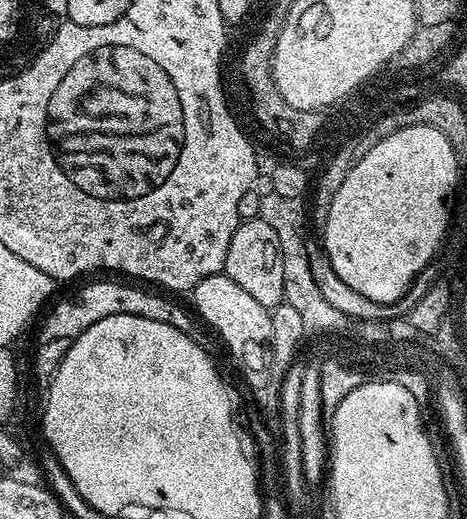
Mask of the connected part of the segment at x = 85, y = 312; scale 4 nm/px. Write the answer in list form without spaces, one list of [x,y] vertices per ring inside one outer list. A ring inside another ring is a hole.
[[[123,279],[115,280],[119,281],[91,281],[84,289],[77,290],[72,297],[59,302],[56,300],[46,310],[47,318],[44,319],[43,326],[39,329],[38,340],[42,342],[53,339],[74,339],[80,337],[93,323],[100,322],[109,315],[123,314],[137,315],[141,319],[153,319],[157,323],[169,323],[169,327],[177,327],[177,331],[182,333],[194,334],[196,332],[195,325],[191,322],[192,314],[190,312],[187,314],[177,302],[162,297],[162,295],[167,295],[152,291],[147,287],[140,287],[135,283],[128,283]],[[126,283],[131,285],[126,285]],[[138,287],[143,289],[138,289]],[[150,291],[155,293],[150,293]]]

